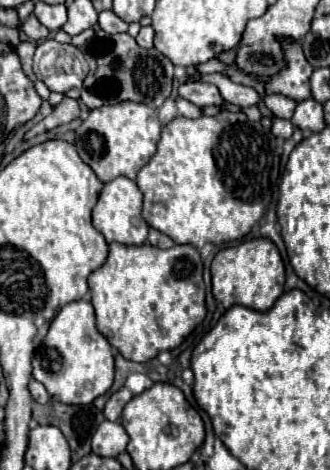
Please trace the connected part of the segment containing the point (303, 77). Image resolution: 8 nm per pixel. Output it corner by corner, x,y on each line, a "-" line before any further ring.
288,43
284,47
288,67
272,79
272,83
266,83
266,93
282,93
286,97
292,97
294,101
304,101
310,97
310,75
314,67
304,59
304,53
300,45

